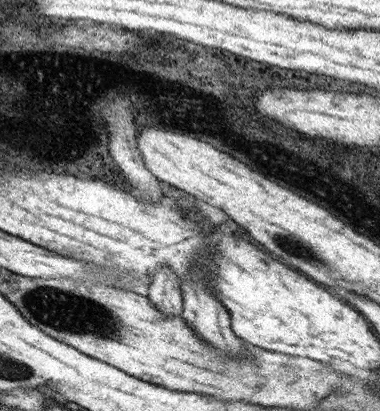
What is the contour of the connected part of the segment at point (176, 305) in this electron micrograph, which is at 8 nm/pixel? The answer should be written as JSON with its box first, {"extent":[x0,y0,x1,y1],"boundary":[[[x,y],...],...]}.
{"extent":[145,266,182,316],"boundary":[[[159,266],[145,296],[164,316],[179,316],[182,310],[180,288],[176,273],[170,267]]]}

